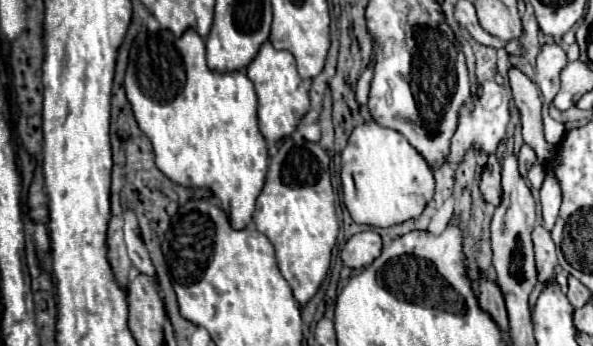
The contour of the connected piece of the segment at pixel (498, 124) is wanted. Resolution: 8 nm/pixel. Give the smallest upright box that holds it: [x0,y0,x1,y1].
[446,81,508,163]

